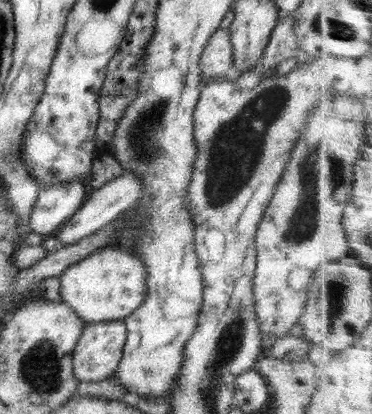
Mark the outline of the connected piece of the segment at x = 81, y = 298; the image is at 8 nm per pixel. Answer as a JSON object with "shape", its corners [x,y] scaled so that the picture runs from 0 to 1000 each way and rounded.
{"shape":[[[312,594],[282,597],[185,640],[161,676],[161,720],[231,780],[333,773],[366,751],[395,717],[392,643],[366,614],[344,614]]]}

